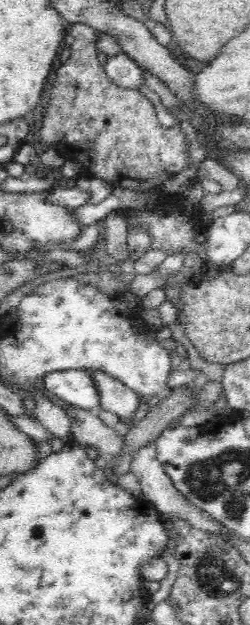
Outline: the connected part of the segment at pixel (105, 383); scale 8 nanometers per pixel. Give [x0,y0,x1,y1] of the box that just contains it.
[88,370,139,431]

